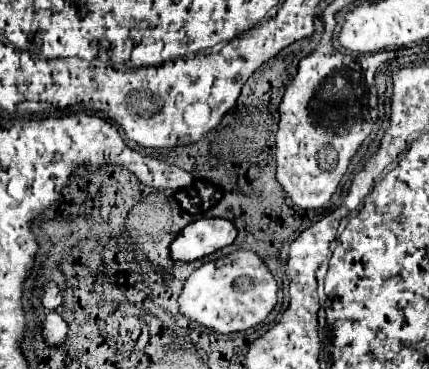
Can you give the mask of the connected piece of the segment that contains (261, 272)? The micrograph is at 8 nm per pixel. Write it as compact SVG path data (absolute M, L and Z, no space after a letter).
M237 250L197 268L183 286L179 312L221 334L249 330L261 324L277 304L277 282L267 264L251 250Z

